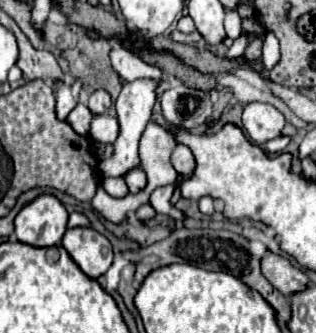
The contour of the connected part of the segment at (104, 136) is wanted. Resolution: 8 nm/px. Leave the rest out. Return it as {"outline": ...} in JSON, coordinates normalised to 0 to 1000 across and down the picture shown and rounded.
{"outline":[[[301,348],[288,360],[288,414],[326,432],[351,432],[351,420],[370,408],[377,384],[370,384],[370,360],[351,348]]]}

